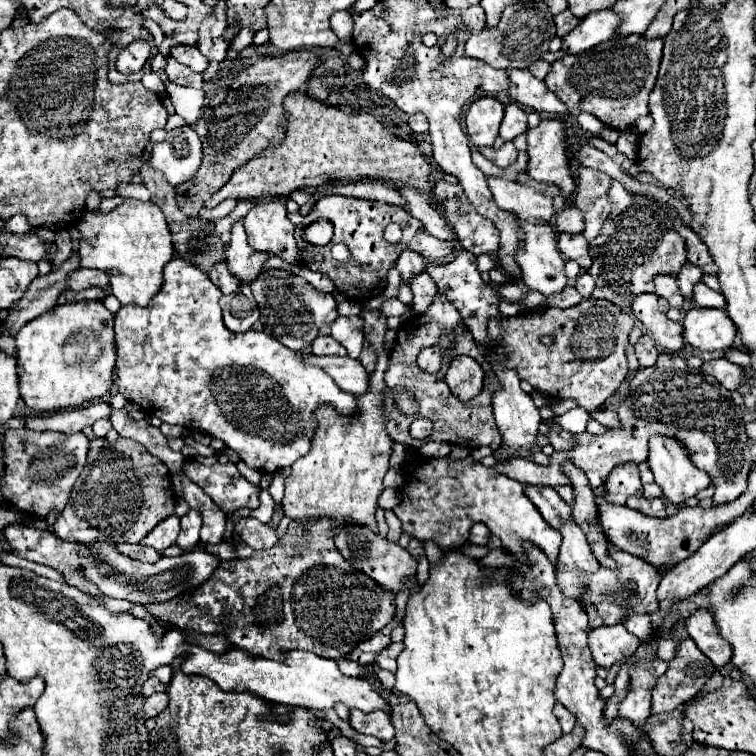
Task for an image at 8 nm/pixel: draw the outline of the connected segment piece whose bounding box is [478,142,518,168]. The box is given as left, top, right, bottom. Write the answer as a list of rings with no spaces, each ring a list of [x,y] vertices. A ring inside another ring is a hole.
[[[504,142],[502,148],[492,148],[492,146],[490,146],[490,148],[478,148],[478,152],[480,152],[484,158],[492,160],[494,164],[498,164],[500,168],[510,166],[510,164],[516,160],[516,156],[518,156],[518,150],[514,148],[512,142]]]

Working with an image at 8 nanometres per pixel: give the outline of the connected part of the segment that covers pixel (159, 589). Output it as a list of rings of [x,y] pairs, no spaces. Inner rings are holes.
[[[98,542],[90,546],[90,552],[98,552],[102,560],[86,560],[86,576],[98,584],[98,590],[106,598],[124,598],[134,604],[162,604],[166,600],[172,600],[186,592],[188,588],[196,588],[202,582],[210,578],[210,574],[216,570],[220,560],[208,552],[184,552],[176,558],[160,558],[154,564],[144,564],[130,560],[128,556],[122,556],[116,552],[116,546],[110,542]]]

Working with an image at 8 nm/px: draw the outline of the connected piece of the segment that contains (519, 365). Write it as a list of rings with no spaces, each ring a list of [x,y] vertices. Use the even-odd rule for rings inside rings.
[[[584,298],[582,304],[574,308],[536,308],[526,312],[524,316],[512,316],[504,324],[496,326],[496,320],[490,320],[488,332],[494,334],[494,340],[506,344],[506,354],[510,366],[518,372],[522,380],[526,380],[534,390],[560,400],[576,400],[576,404],[588,412],[604,406],[604,402],[618,390],[618,386],[628,376],[628,362],[626,362],[626,346],[628,334],[634,328],[634,320],[616,304],[608,300]],[[542,336],[550,336],[552,344],[542,344]]]

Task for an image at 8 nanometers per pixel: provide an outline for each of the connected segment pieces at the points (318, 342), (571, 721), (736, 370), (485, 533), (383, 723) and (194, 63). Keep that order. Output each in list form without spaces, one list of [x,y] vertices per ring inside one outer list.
[[[318,336],[318,338],[312,342],[310,352],[316,354],[316,356],[330,356],[330,354],[346,356],[346,348],[342,348],[342,344],[338,344],[332,336]]]
[[[556,704],[554,706],[554,714],[560,718],[560,726],[562,726],[562,734],[566,736],[566,734],[570,734],[572,732],[572,728],[574,728],[574,724],[576,724],[576,718],[562,706],[562,704]]]
[[[718,358],[718,360],[710,360],[702,364],[702,372],[714,376],[726,390],[736,390],[740,380],[744,378],[744,372],[740,366],[728,362],[726,358]]]
[[[474,524],[470,530],[470,544],[488,544],[490,540],[490,530],[486,528],[486,524]]]
[[[350,710],[350,724],[356,732],[376,736],[382,742],[390,742],[390,716],[382,710],[364,714],[360,710]]]
[[[172,46],[170,56],[176,58],[180,64],[192,68],[194,72],[204,72],[208,66],[206,56],[196,46]]]

